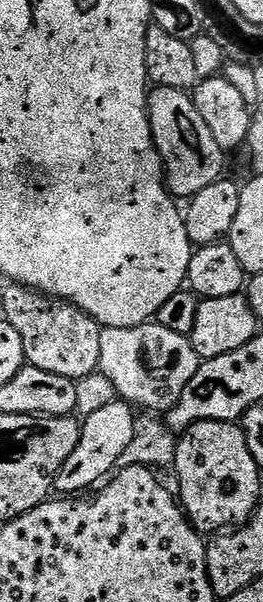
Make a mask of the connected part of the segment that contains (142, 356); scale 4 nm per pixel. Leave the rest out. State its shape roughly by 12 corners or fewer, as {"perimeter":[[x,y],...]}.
{"perimeter":[[152,320],[100,334],[100,373],[168,412],[203,361]]}

